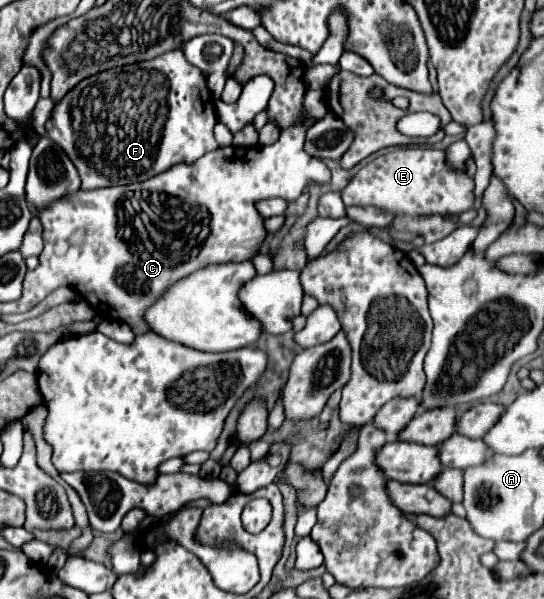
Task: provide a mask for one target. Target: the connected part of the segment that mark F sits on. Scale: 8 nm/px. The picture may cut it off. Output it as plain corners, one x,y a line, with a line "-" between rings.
179,48
169,50
153,60
125,64
81,80
77,88
71,88
65,98
53,106
51,116
45,122
45,136
61,146
69,160
73,160
81,176
81,190
143,182
179,162
193,164
205,152
219,148
213,138
217,120
215,104
213,100
205,100
201,92
209,92
205,74
199,68
193,68

